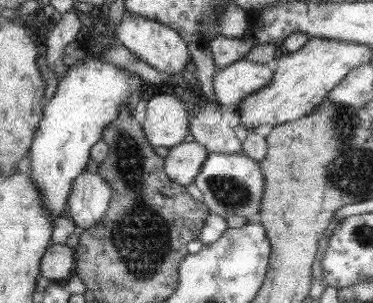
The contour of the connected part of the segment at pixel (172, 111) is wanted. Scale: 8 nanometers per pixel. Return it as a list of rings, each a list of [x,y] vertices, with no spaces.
[[[154,95],[148,102],[146,108],[146,118],[141,123],[144,127],[148,140],[153,147],[172,148],[180,146],[190,139],[190,121],[189,111],[185,109],[185,103],[175,97],[175,95]]]

